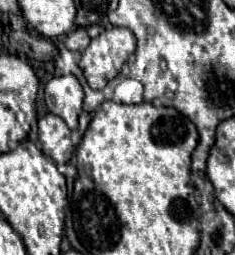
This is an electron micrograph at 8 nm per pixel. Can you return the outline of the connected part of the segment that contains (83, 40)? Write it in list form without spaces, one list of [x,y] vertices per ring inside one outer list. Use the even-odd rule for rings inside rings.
[[[77,27],[73,33],[69,33],[67,37],[65,37],[65,47],[67,49],[75,49],[75,51],[83,51],[87,45],[89,45],[89,35],[87,35],[87,29],[83,29],[83,27]]]

